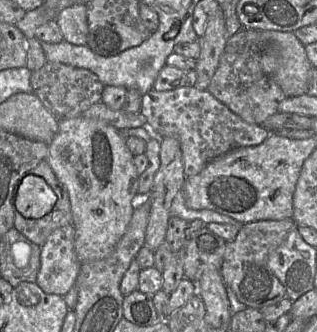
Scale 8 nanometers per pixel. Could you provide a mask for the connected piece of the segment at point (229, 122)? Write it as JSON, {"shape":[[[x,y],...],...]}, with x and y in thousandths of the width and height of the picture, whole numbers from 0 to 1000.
{"shape":[[[618,262],[527,274],[479,265],[448,292],[442,340],[461,355],[483,410],[565,422],[590,536],[631,521],[662,485],[751,446],[820,437],[852,410],[833,380],[779,370],[653,271]]]}

